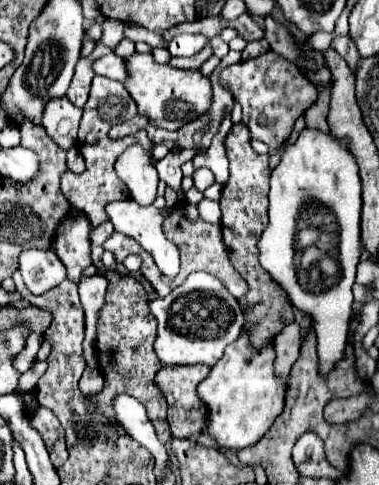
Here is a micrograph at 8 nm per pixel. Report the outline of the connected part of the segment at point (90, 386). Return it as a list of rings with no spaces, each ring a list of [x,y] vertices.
[[[85,371],[85,381],[81,381],[81,389],[83,393],[99,393],[103,389],[103,377],[101,373],[91,373],[91,371]]]

